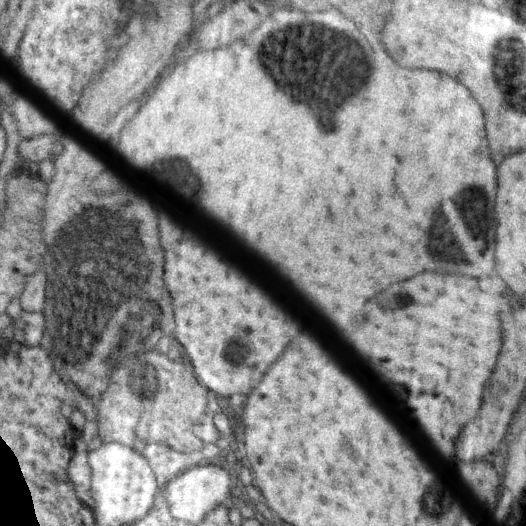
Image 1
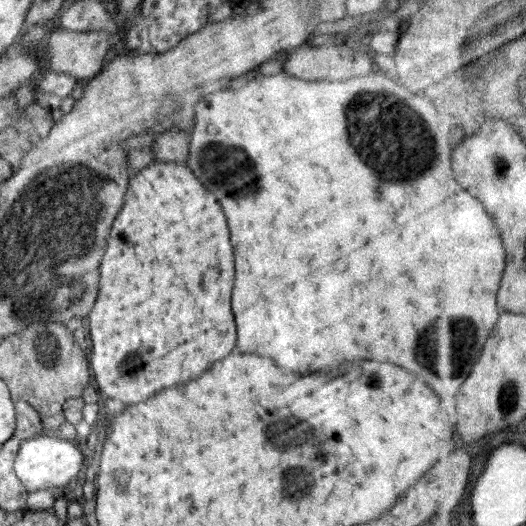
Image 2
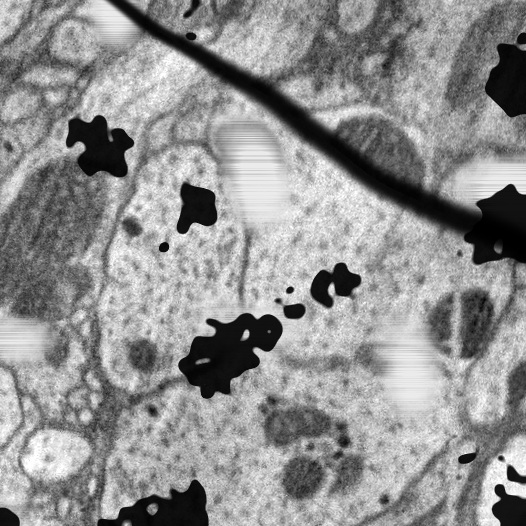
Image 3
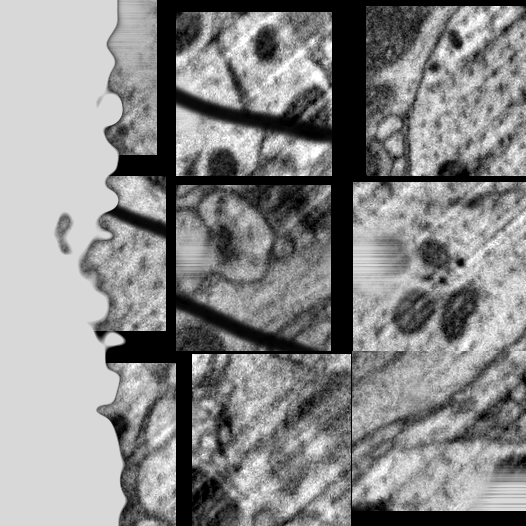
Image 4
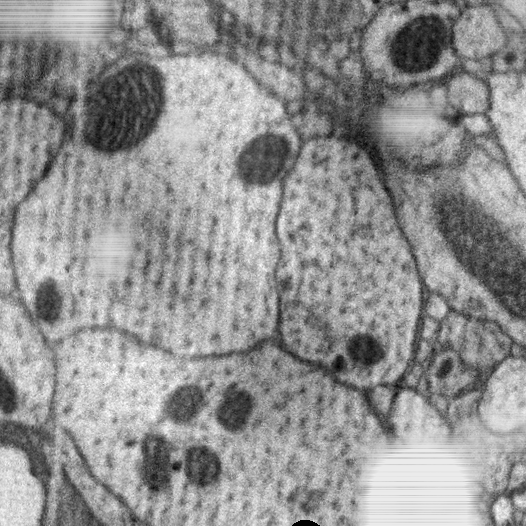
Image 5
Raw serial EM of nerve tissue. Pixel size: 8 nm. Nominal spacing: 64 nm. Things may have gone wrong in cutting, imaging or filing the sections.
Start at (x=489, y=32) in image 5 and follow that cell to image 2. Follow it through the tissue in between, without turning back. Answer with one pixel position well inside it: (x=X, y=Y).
(x=80, y=54)

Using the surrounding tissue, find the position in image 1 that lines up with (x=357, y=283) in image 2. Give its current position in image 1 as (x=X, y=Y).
(x=348, y=221)

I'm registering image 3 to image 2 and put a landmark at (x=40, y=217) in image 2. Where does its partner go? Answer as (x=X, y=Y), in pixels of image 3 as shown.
(x=43, y=212)

